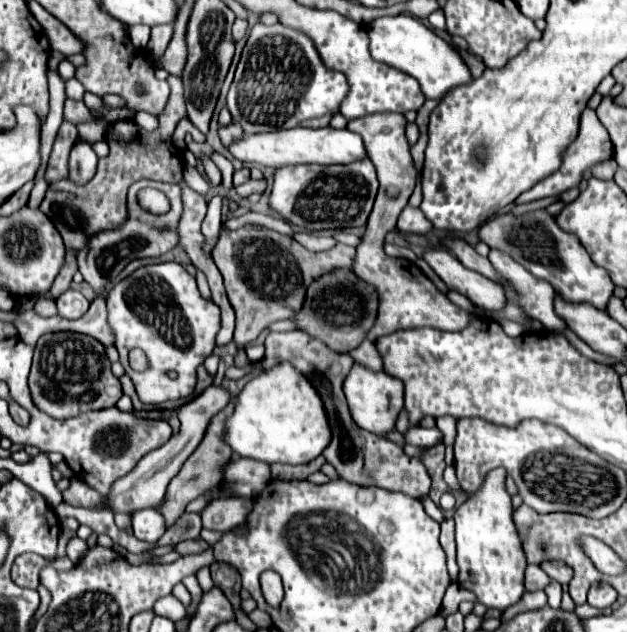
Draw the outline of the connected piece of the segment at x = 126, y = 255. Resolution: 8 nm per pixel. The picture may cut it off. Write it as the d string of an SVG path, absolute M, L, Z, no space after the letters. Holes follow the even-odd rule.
M140 179L128 189L128 215L130 219L126 219L126 223L118 227L118 231L102 231L102 235L94 235L94 239L90 239L90 247L86 247L86 251L78 251L78 271L84 275L84 281L88 281L94 289L102 289L134 257L160 257L176 247L178 233L174 231L174 227L178 227L178 219L182 217L182 189L172 183ZM142 187L162 187L162 191L168 195L172 209L166 215L150 215L148 211L144 211L136 201L136 193Z

